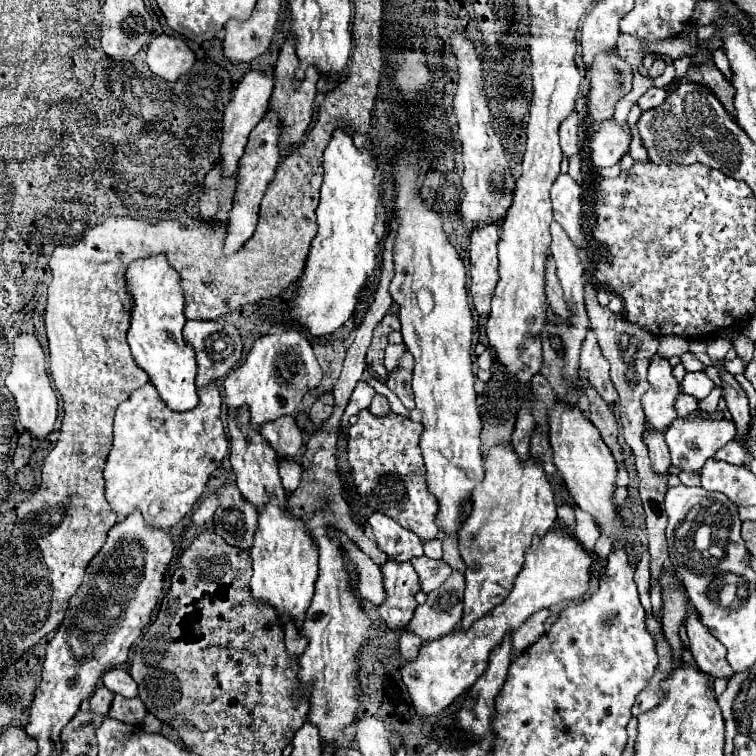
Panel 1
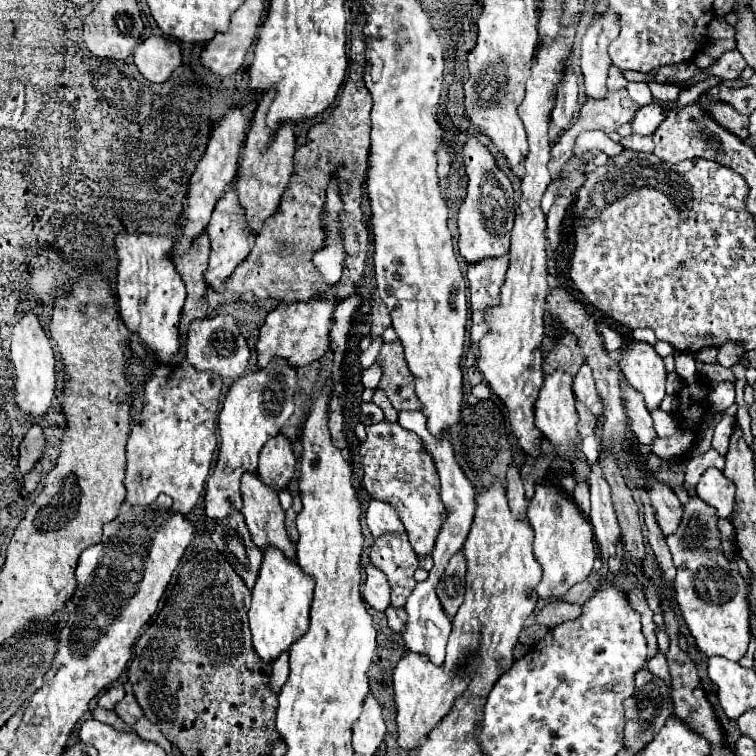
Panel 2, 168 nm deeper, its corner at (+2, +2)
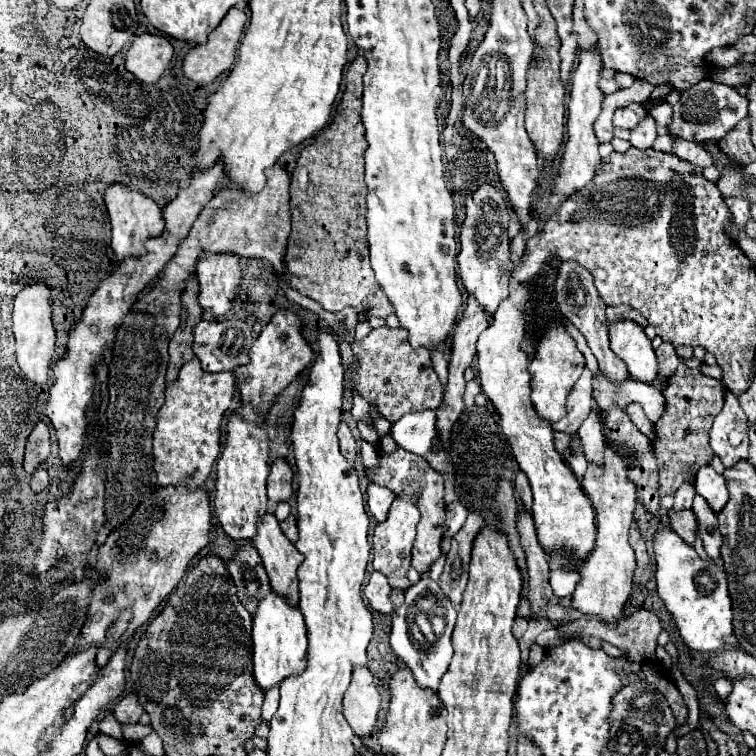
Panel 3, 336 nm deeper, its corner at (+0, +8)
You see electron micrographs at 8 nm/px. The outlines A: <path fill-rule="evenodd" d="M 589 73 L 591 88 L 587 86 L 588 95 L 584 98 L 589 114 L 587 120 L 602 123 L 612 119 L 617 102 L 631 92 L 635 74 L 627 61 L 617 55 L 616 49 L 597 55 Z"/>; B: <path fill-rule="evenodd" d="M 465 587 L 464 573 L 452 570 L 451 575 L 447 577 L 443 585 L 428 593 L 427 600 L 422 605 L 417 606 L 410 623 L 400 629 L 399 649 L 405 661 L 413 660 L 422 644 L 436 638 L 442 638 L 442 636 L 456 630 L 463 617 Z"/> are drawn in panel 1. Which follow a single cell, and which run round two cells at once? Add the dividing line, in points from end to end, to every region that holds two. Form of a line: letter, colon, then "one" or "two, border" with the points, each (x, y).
A: one
B: two, border (410, 623), (408, 629), (424, 642)

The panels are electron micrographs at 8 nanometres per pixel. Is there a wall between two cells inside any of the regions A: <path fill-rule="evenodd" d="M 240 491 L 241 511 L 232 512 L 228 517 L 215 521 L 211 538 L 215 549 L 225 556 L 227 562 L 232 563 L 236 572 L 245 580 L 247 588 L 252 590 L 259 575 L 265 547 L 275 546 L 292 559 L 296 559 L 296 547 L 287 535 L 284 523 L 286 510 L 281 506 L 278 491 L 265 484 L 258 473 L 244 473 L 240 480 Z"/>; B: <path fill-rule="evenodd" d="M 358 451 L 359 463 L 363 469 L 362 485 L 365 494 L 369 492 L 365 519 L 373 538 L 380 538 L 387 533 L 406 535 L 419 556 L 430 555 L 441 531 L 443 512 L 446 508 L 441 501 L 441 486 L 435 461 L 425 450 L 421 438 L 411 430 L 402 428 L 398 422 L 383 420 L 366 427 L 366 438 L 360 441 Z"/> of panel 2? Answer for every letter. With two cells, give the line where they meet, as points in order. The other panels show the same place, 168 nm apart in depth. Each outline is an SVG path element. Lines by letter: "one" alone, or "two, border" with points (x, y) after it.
A: two, border (240, 511), (250, 538), (262, 550)
B: two, border (369, 499), (376, 498), (388, 503), (397, 513), (406, 534)

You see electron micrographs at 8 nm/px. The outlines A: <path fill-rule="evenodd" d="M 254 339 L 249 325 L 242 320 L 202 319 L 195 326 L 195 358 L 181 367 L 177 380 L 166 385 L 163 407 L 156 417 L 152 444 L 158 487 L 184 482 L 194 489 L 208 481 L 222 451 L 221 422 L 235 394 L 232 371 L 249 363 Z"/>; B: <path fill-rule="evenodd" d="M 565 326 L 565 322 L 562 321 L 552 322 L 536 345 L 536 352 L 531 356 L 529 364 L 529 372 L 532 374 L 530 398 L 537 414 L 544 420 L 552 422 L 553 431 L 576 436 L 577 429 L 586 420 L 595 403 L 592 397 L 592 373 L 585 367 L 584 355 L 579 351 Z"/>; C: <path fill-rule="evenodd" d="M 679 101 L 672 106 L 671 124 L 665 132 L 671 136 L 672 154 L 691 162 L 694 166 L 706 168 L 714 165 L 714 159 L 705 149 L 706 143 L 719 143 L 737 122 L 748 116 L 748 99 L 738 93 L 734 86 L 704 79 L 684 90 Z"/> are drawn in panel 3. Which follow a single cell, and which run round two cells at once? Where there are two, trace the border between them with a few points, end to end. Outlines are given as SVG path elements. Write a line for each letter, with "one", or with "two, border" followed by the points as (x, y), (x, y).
A: two, border (196, 356), (200, 367), (204, 371), (231, 371)
B: two, border (585, 367), (567, 392), (564, 401), (565, 411), (559, 419), (552, 423)
C: two, border (671, 137), (674, 135), (704, 144)

